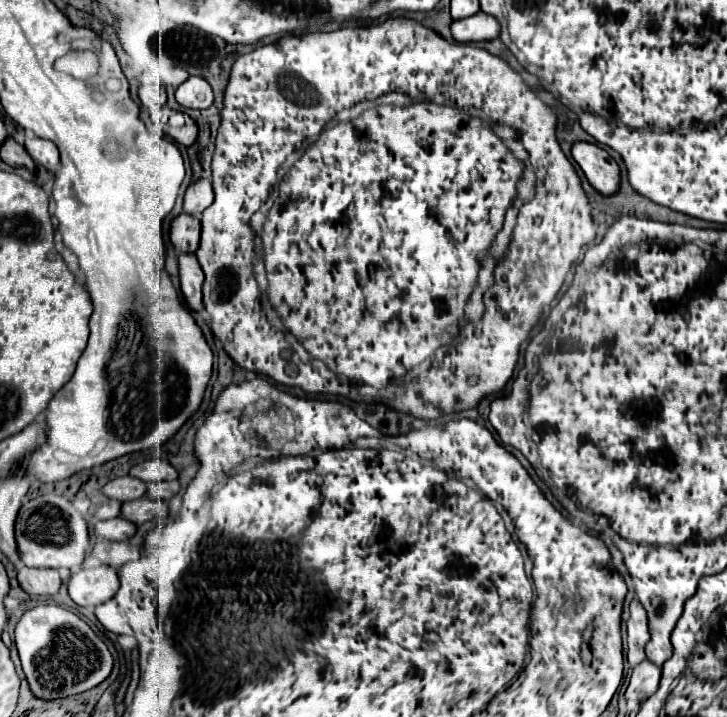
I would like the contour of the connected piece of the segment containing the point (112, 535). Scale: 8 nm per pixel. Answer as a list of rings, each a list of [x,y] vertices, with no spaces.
[[[118,516],[118,518],[112,518],[112,520],[96,522],[94,532],[100,538],[106,538],[106,540],[128,540],[130,536],[134,536],[136,526],[132,522],[128,522],[128,520]]]

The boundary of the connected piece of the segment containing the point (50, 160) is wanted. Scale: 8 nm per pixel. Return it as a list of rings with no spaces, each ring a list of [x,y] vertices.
[[[26,138],[24,148],[28,150],[28,154],[32,156],[32,160],[46,168],[48,172],[56,172],[60,166],[60,152],[56,148],[54,142],[42,140],[42,138]]]

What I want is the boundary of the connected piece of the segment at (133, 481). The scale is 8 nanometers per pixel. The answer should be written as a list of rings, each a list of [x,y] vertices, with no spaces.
[[[122,476],[122,478],[114,478],[114,480],[110,480],[110,482],[102,488],[102,494],[108,496],[108,498],[126,502],[126,500],[142,498],[142,496],[146,494],[146,486],[144,486],[144,482],[140,482],[138,478]]]

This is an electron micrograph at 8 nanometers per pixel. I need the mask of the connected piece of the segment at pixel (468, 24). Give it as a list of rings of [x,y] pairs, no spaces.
[[[478,12],[476,16],[452,22],[450,30],[452,30],[452,38],[456,42],[464,42],[464,44],[466,42],[484,42],[484,40],[498,38],[500,24],[494,16],[490,16],[486,12]]]

